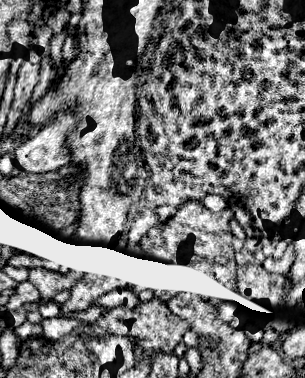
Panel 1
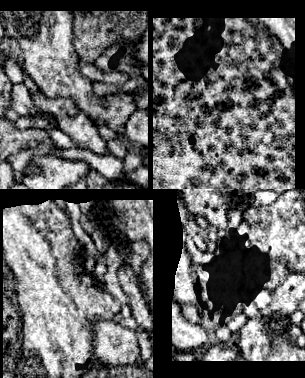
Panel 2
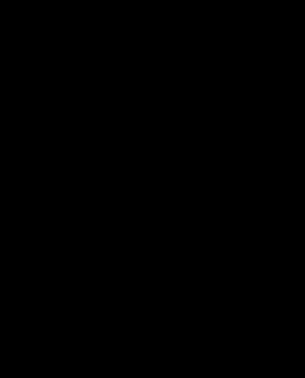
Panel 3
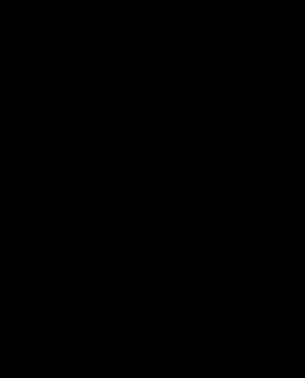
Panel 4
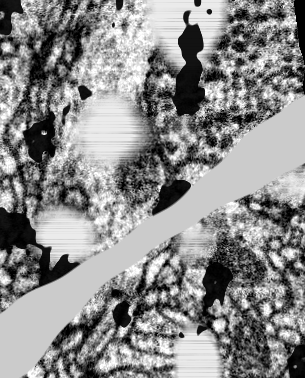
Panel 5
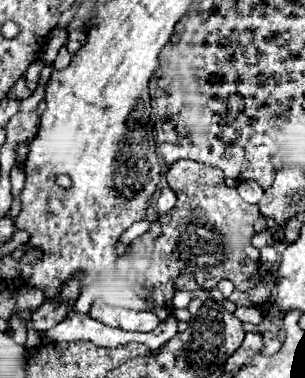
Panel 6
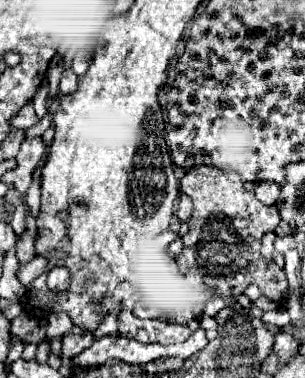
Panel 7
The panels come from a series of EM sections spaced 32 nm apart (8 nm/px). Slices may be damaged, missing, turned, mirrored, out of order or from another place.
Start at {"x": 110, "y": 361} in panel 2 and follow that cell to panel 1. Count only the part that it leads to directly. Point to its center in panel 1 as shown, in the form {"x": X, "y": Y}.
{"x": 41, "y": 155}

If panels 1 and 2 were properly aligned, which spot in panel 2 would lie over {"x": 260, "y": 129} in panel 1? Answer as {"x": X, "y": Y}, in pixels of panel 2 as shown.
{"x": 191, "y": 167}

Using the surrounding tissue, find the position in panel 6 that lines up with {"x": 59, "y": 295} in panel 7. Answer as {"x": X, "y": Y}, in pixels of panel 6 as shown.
{"x": 33, "y": 271}

